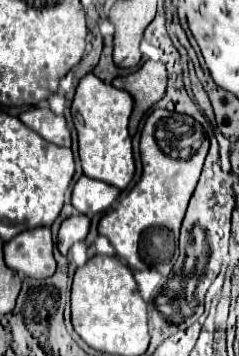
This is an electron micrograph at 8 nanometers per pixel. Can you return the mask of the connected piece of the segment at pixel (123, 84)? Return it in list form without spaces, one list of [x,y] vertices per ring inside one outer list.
[[[146,61],[136,73],[116,79],[116,85],[128,91],[134,99],[134,113],[130,117],[132,135],[138,131],[138,125],[148,113],[148,109],[152,109],[164,97],[166,81],[168,77],[166,77],[164,63],[156,63],[156,61]]]

